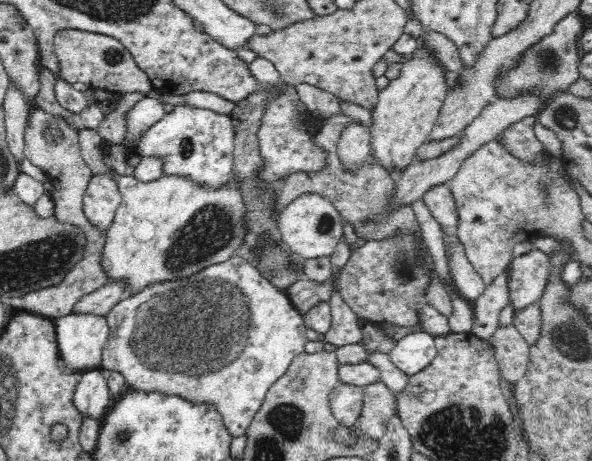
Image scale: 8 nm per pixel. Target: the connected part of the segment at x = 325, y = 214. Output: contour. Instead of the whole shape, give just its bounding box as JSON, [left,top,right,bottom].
[277,194,344,259]

